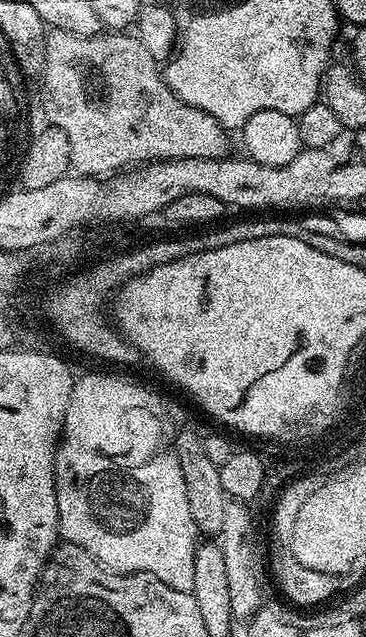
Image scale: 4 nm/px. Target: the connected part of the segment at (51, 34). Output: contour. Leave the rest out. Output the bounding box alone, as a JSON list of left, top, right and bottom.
[39,30,226,177]

